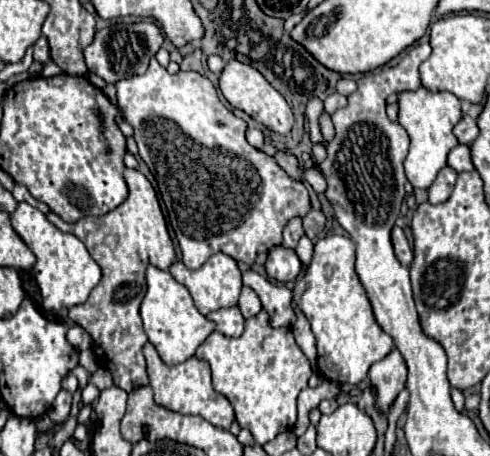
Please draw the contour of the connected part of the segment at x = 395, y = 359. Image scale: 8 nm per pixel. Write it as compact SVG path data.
M392 349L382 361L370 367L370 383L376 393L376 409L382 415L388 415L390 407L396 401L396 395L406 385L406 363L398 349Z

